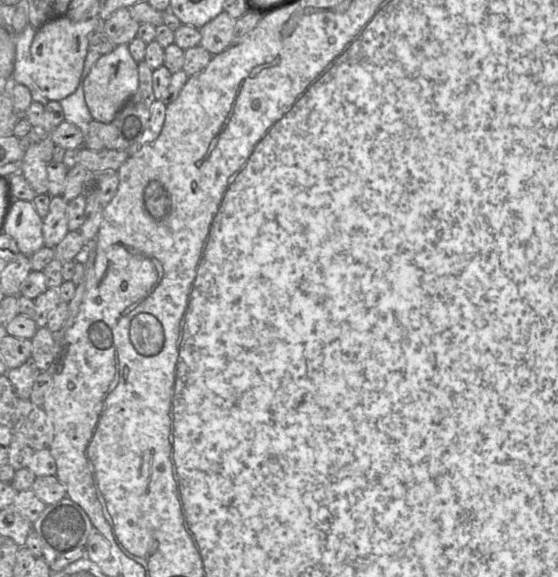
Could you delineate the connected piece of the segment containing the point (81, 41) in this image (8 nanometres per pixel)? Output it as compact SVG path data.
M62 16L36 30L29 51L28 75L34 82L34 89L49 102L60 102L77 89L89 49L88 34L96 26L97 17L73 21Z

